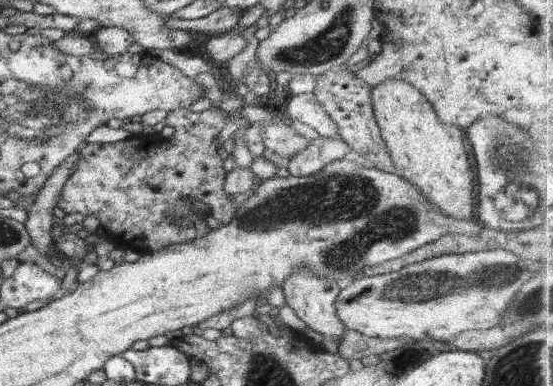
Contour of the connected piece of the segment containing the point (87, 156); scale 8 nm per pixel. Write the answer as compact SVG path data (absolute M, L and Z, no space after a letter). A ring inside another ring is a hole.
M213 105L209 109L199 113L193 112L190 108L177 109L169 111L167 117L164 119L167 125L175 128L174 134L168 139L163 138L159 133L153 133L131 136L126 140L113 143L85 143L81 145L77 151L78 160L75 162L74 170L61 190L61 200L58 202L58 207L66 213L81 213L84 218L87 217L87 214L92 214L93 217L99 219L101 227L111 231L110 239L115 239L120 244L120 247L124 247L125 249L133 248L140 254L159 251L169 245L185 243L207 235L211 230L229 223L238 208L238 205L233 202L235 195L230 195L223 188L227 172L223 168L223 159L217 154L217 146L214 144L219 133L223 131L223 128L231 119L230 113L224 112L221 108Z

